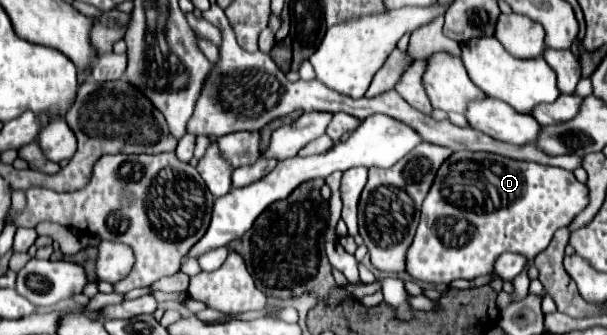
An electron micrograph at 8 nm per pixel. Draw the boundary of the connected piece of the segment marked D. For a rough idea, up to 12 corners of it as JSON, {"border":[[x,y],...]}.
{"border":[[454,151],[406,251],[428,285],[530,261],[590,203],[574,173]]}

